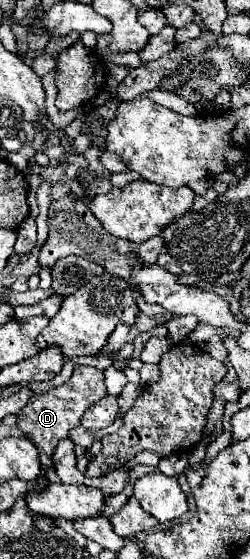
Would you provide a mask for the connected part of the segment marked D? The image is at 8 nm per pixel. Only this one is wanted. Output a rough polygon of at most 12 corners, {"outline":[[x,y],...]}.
{"outline":[[77,365],[67,383],[17,413],[51,457],[85,409],[107,395],[103,371]]}

